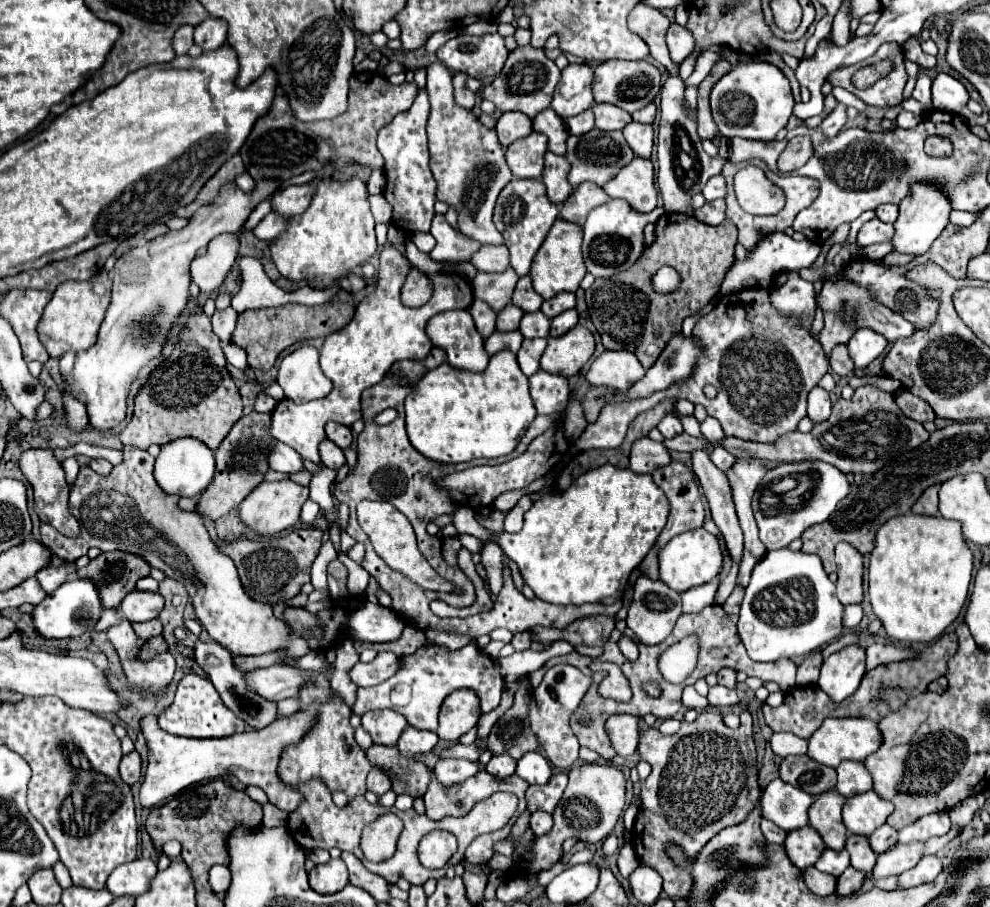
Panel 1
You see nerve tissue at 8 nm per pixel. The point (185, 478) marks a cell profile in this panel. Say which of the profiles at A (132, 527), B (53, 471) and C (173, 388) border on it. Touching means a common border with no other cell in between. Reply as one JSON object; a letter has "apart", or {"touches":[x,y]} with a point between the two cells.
{"A":{"touches":[159,484]},"B":"apart","C":{"touches":[193,438]}}

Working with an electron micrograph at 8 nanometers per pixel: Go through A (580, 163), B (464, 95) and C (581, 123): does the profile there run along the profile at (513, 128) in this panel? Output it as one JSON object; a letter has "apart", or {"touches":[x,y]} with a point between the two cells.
{"A":"apart","B":"apart","C":"apart"}

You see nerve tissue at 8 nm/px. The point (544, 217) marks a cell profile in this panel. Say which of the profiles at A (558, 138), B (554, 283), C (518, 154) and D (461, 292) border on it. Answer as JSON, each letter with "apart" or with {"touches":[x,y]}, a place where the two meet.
{"A":"apart","B":{"touches":[541,244]},"C":{"touches":[526,178]},"D":"apart"}

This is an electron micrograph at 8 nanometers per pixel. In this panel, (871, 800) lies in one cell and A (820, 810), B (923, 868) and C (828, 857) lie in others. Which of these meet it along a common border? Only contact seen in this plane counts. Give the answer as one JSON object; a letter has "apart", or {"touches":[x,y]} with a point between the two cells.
{"A":{"touches":[842,818]},"B":"apart","C":"apart"}

